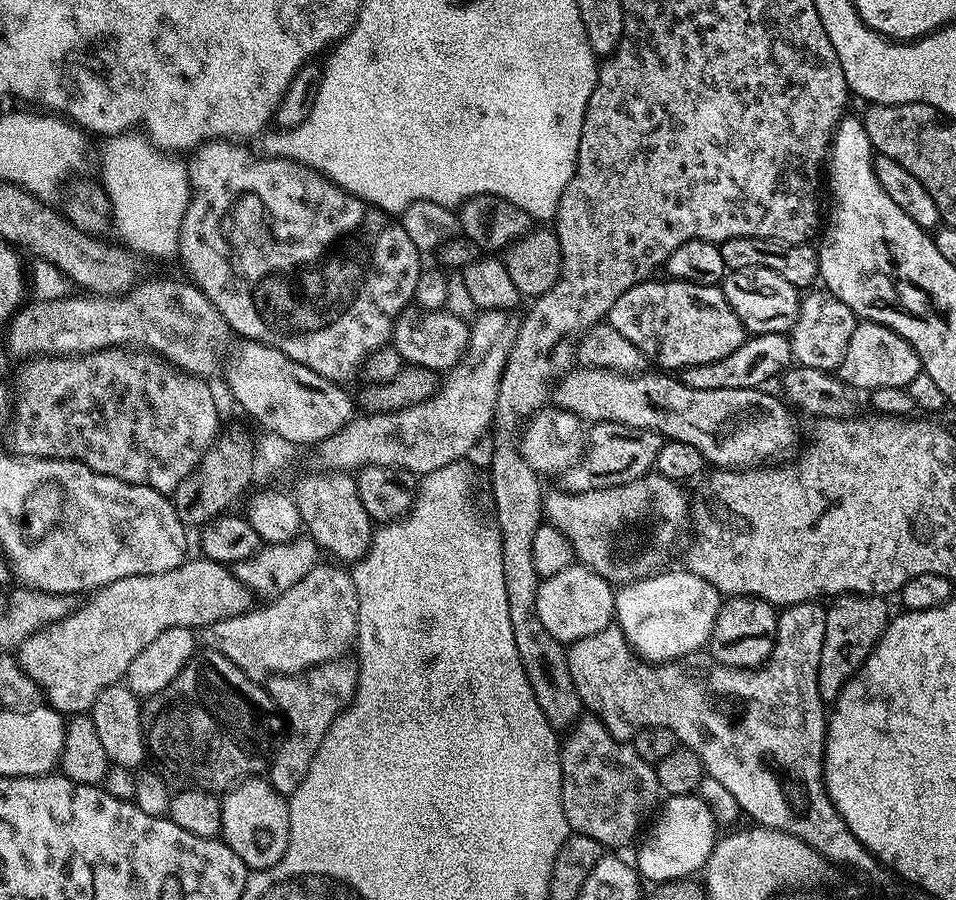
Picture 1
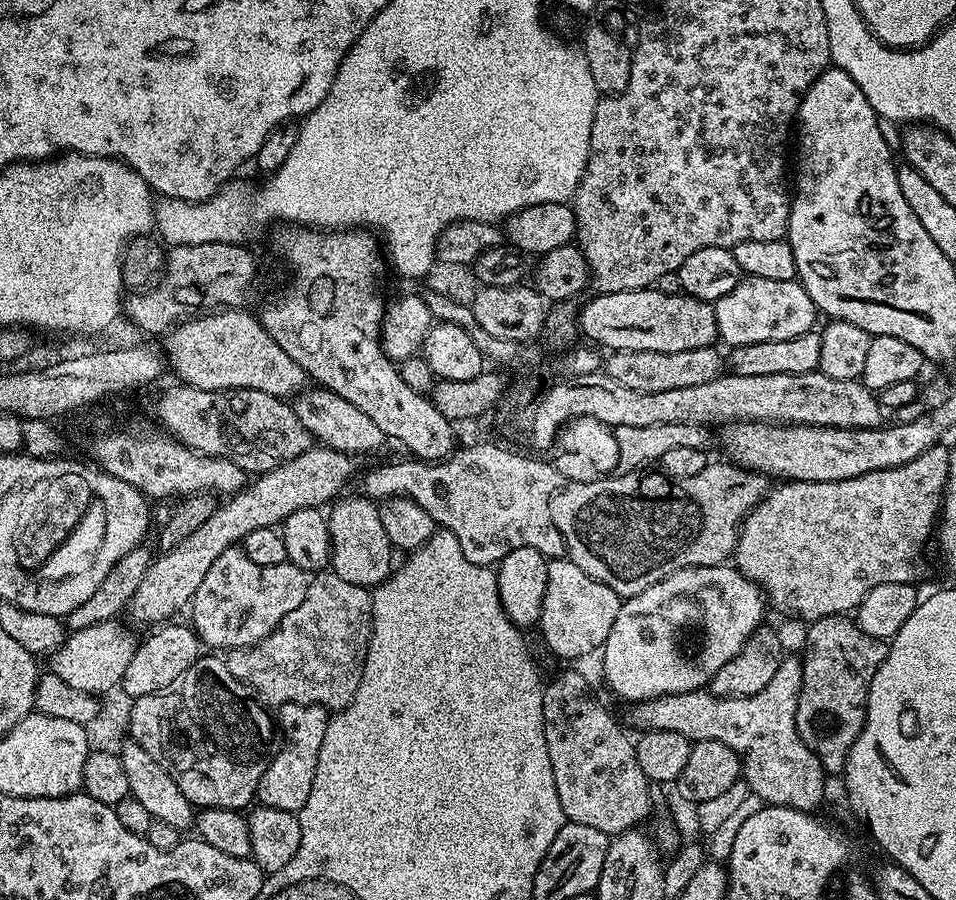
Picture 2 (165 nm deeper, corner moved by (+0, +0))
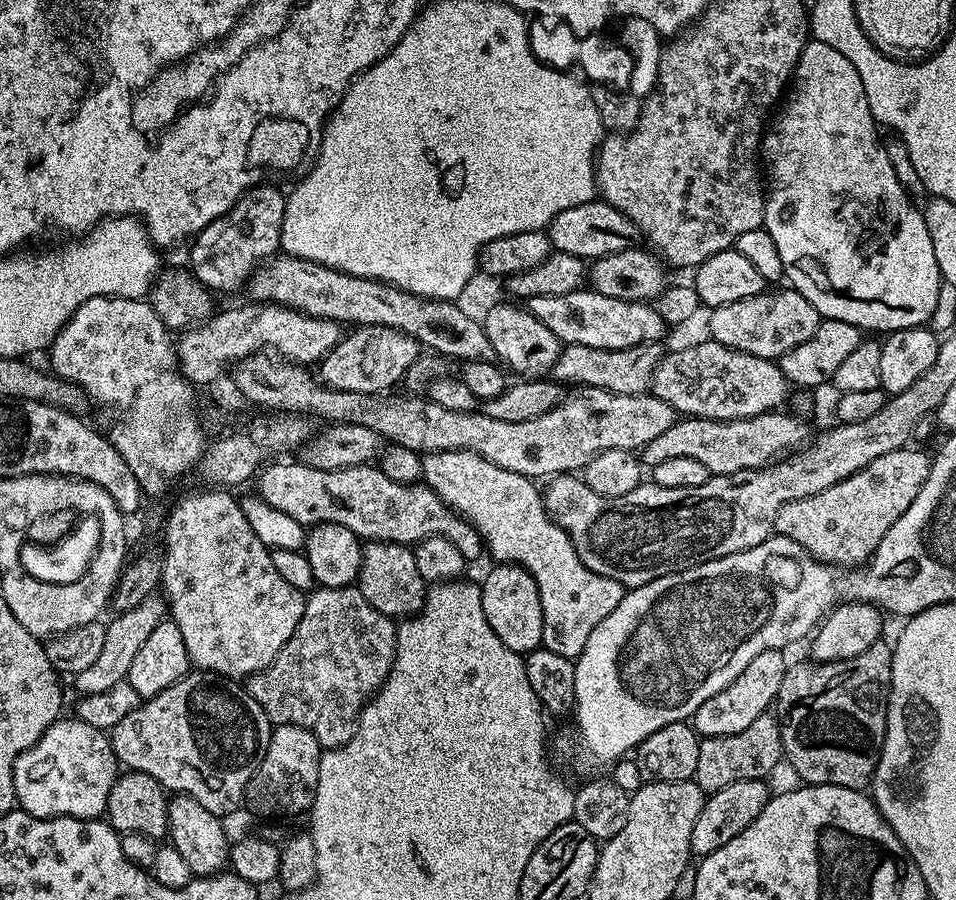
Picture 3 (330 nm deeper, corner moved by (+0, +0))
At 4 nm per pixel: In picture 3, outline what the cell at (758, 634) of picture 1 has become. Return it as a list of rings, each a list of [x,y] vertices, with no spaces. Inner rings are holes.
[[[781,649],[762,650],[758,658],[750,661],[750,666],[730,682],[714,698],[706,698],[702,706],[698,706],[696,713],[690,718],[690,723],[696,730],[696,735],[703,738],[705,736],[725,736],[726,734],[742,734],[754,718],[765,715],[775,705],[778,689],[782,686],[782,678],[786,670],[790,667],[789,661],[784,661],[785,653]]]

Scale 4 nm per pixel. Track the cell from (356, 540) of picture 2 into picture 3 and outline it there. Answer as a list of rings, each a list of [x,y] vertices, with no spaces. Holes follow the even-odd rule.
[[[369,540],[363,545],[358,587],[360,593],[383,616],[407,618],[416,615],[424,605],[426,582],[418,574],[412,548],[407,544],[392,544],[388,540]]]

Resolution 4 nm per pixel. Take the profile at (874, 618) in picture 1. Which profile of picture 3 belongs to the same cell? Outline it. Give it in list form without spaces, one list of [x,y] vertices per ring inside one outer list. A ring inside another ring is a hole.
[[[881,638],[873,642],[862,654],[858,654],[849,660],[825,660],[823,662],[807,662],[808,664],[793,663],[786,670],[782,678],[782,686],[778,689],[774,705],[774,715],[780,722],[780,737],[784,747],[786,760],[792,763],[792,768],[801,776],[805,785],[809,784],[833,784],[834,786],[846,786],[847,788],[867,789],[872,782],[872,775],[876,769],[876,763],[880,757],[880,748],[884,745],[886,734],[886,718],[888,717],[888,687],[892,684],[892,649],[893,645]]]

